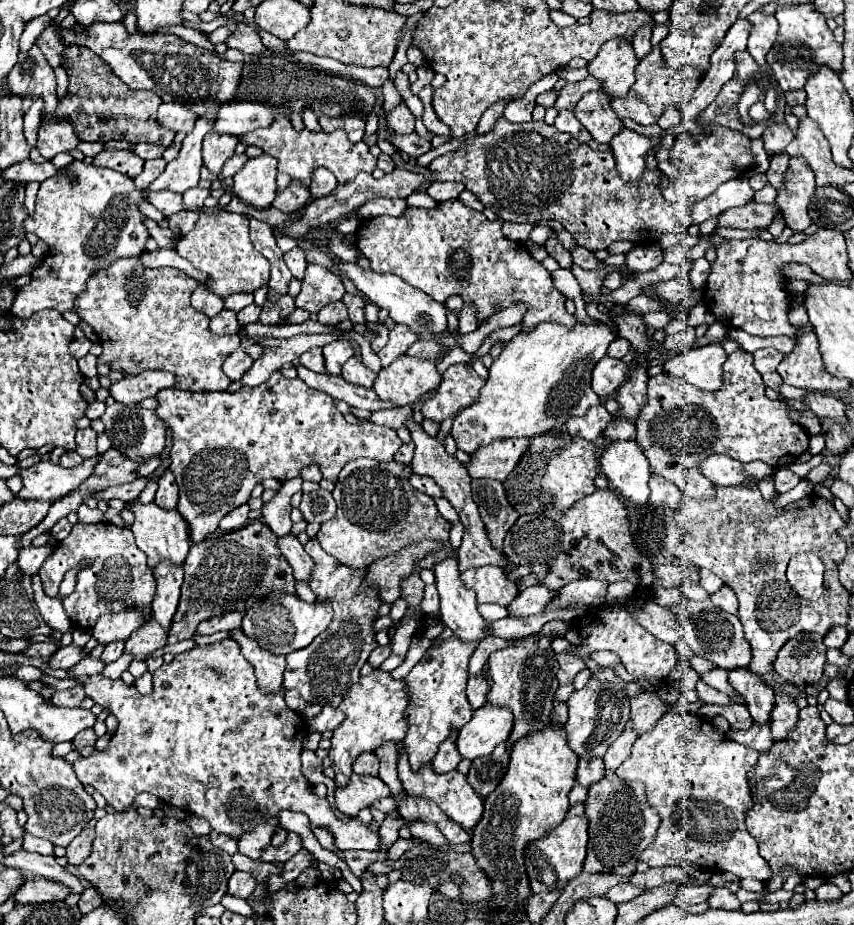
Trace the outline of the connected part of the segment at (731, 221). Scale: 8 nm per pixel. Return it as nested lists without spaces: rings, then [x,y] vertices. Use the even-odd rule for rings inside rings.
[[[749,202],[739,208],[731,208],[721,214],[719,226],[725,228],[741,228],[741,230],[755,230],[755,228],[769,228],[769,224],[781,216],[781,208],[777,204],[757,204]]]

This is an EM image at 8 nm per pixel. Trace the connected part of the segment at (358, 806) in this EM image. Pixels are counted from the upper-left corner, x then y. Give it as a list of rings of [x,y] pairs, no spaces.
[[[351,774],[347,786],[335,788],[335,806],[347,816],[357,816],[359,810],[369,808],[375,800],[387,798],[389,794],[391,790],[381,778]]]

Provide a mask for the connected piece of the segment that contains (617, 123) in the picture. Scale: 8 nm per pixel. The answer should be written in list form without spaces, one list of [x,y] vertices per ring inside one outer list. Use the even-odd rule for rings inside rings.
[[[587,92],[573,110],[577,120],[599,144],[609,144],[611,138],[623,128],[623,122],[615,116],[609,100],[611,98],[603,92]]]

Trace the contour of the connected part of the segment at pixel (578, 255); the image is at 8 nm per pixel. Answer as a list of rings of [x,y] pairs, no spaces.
[[[575,246],[571,250],[571,258],[573,258],[573,264],[581,266],[583,270],[599,270],[599,268],[603,268],[603,262],[599,262],[593,256],[593,252],[589,252],[589,250],[581,248],[581,246]]]

